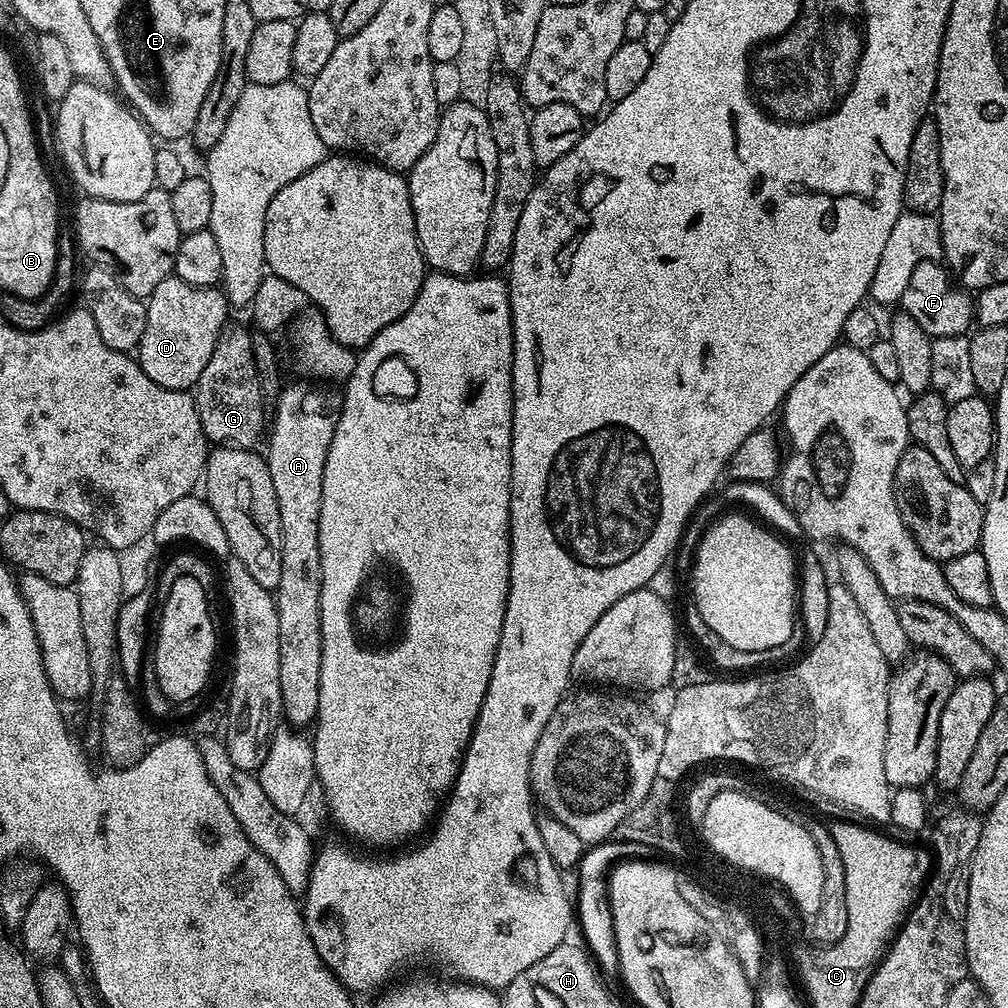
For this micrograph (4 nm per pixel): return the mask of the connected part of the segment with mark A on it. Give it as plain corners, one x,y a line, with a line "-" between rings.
310,382
314,384
288,384
285,383
281,387
279,396
275,397
274,404
276,404
276,417
271,417
270,431
266,436
266,444
268,440
268,452
266,451
266,459
268,461
268,469
270,470
270,478
274,482
274,494
278,498
278,518
282,522
282,578
278,578
278,586
274,589
274,595
276,598
276,609
278,610
278,634
280,635
280,669
278,670
278,678
280,679
280,685
282,686
282,716
289,725
295,726
297,729
304,730
308,724
311,725
316,718
316,711
318,710
318,674
322,670
322,626
320,625
320,555
318,554
318,514
320,513
320,507
322,506
322,474
326,470
326,454
330,450
330,442
334,442
334,430
338,426
338,418
340,417
340,405
342,403
341,397
336,396
332,392
327,392
324,388
319,388
319,383

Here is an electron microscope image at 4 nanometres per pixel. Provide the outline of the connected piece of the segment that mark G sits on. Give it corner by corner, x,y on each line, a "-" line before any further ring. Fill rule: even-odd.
225,327
221,332
214,354
210,354
210,362
206,362
206,370
202,370
198,378
194,389
196,413
205,436
213,445
255,449
266,432
266,397
260,389
258,370
254,366
252,332
232,327

